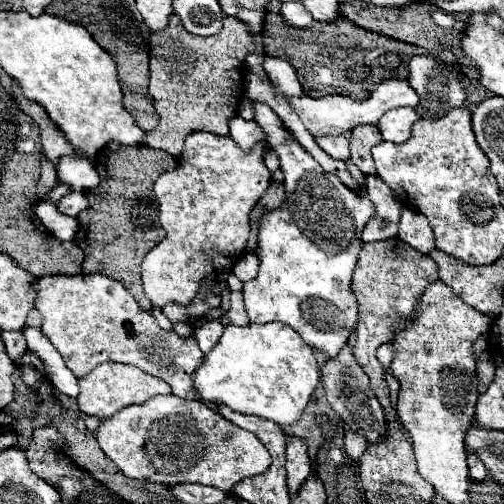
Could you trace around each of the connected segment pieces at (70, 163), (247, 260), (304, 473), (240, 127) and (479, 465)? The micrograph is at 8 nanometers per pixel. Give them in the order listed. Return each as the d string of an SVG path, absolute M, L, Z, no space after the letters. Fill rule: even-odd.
M67 155L59 159L57 177L59 183L71 185L73 191L87 191L99 185L99 175L95 171L93 161L77 159L75 155Z
M245 253L233 267L233 273L235 277L241 279L241 281L249 281L249 279L256 278L259 271L259 257L255 253Z
M291 435L287 441L287 493L289 497L295 497L305 483L305 479L311 473L311 463L309 463L309 453L307 445L303 439Z
M233 117L233 121L229 121L229 129L231 129L233 141L245 151L253 149L255 143L265 141L265 137L267 137L255 121L245 121L243 117Z
M469 453L467 455L467 463L469 463L469 475L475 481L483 481L487 475L487 469L483 465L483 461L477 457L477 453Z

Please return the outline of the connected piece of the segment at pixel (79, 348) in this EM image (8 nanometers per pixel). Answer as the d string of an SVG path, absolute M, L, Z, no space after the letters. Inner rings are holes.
M45 275L39 279L35 309L43 315L41 331L61 353L75 377L85 377L97 365L113 361L143 369L169 383L171 393L187 397L193 391L193 369L201 365L203 351L195 337L181 337L159 327L155 317L143 311L133 295L107 275Z

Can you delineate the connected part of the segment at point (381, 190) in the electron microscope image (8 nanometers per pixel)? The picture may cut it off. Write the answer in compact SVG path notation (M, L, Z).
M367 177L367 197L375 205L375 215L363 229L363 241L385 241L397 235L401 203L393 189L381 181L381 177Z

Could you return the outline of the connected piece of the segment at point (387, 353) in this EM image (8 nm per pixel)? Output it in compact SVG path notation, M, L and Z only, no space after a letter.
M385 343L385 345L381 345L379 349L377 349L377 357L379 357L379 361L381 361L381 365L385 367L385 369L389 369L389 365L391 365L391 357L393 357L393 347L391 347L391 343Z

